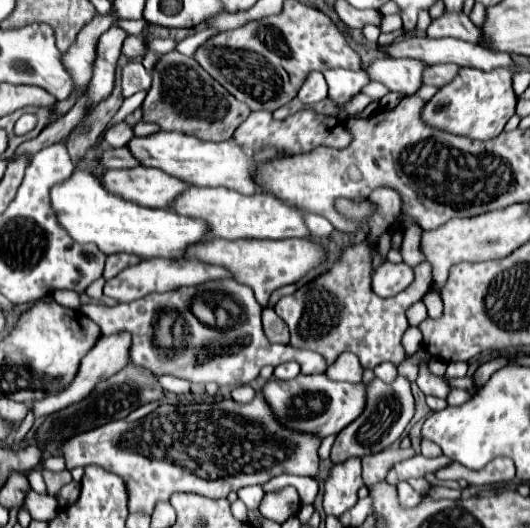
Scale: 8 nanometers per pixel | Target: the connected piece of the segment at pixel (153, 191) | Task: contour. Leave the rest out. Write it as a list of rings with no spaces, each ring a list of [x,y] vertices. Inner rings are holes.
[[[133,167],[133,169],[109,169],[99,181],[111,193],[119,193],[125,201],[135,201],[143,207],[167,209],[167,205],[187,189],[187,183],[171,177],[159,169]]]

